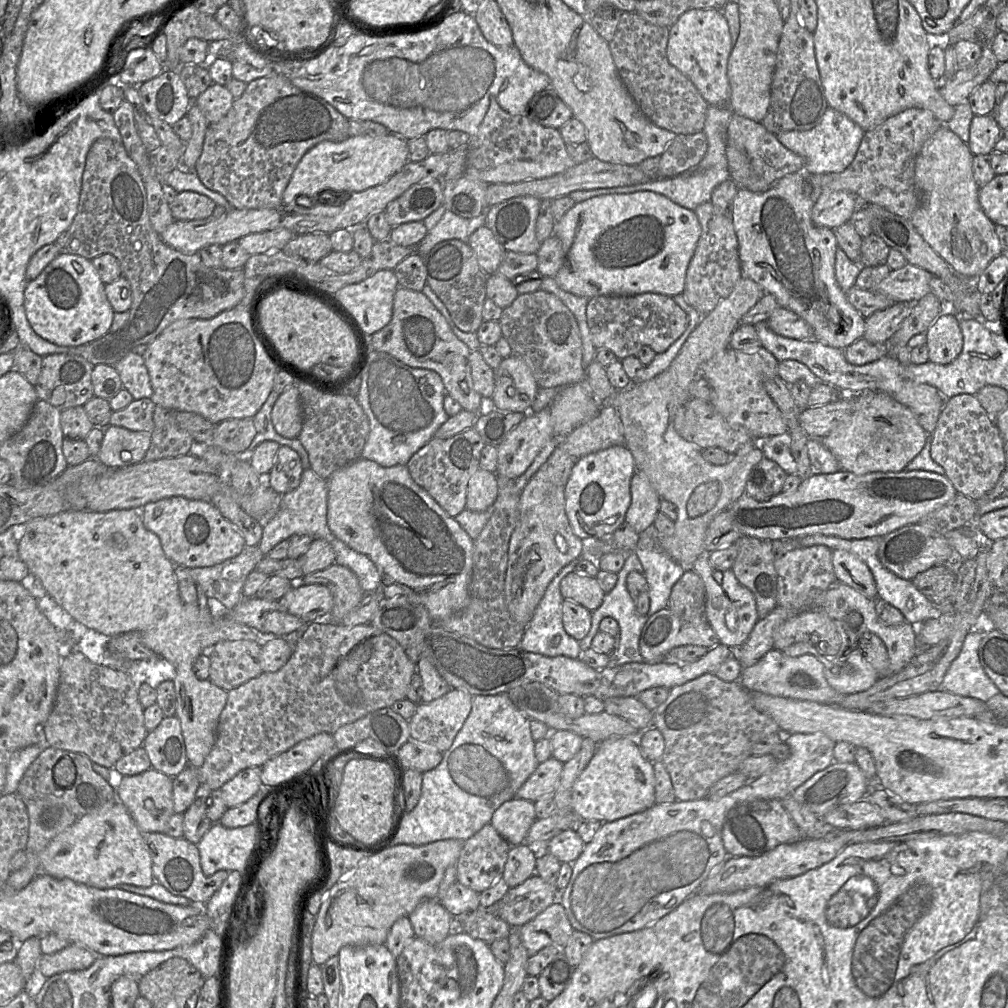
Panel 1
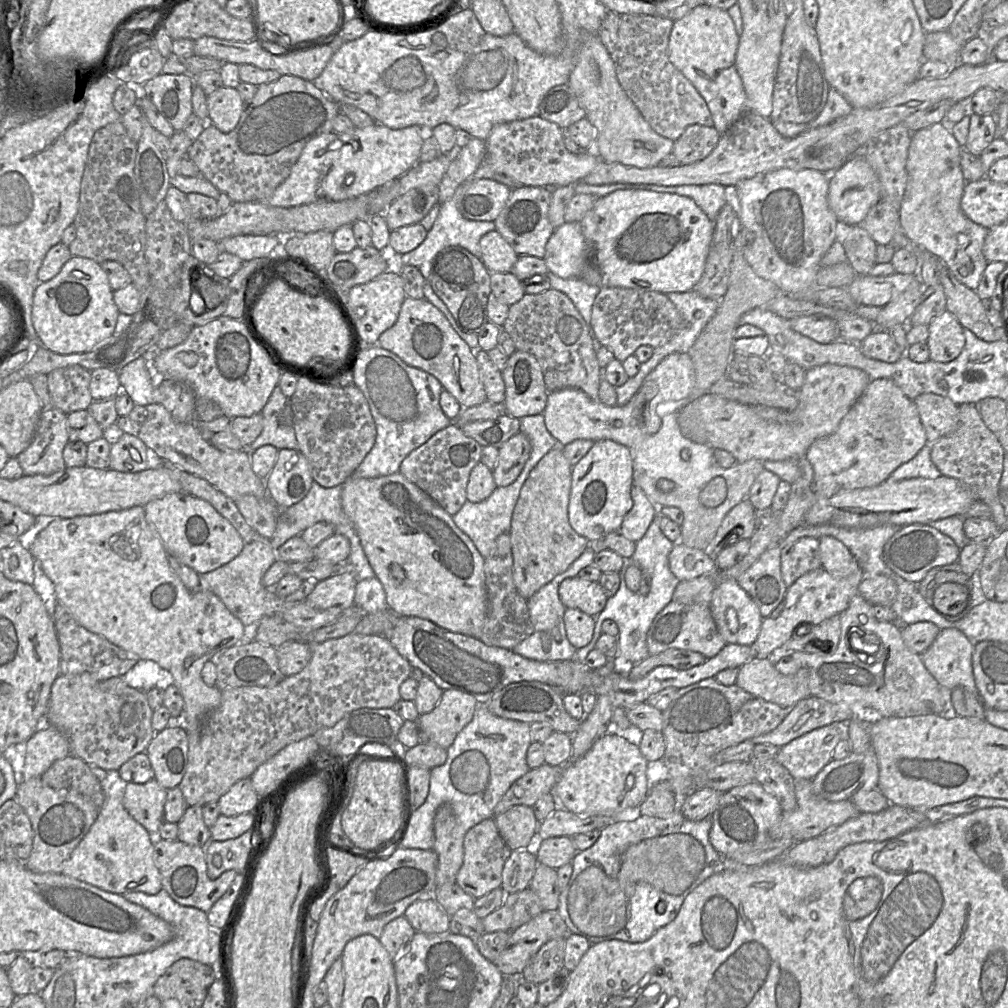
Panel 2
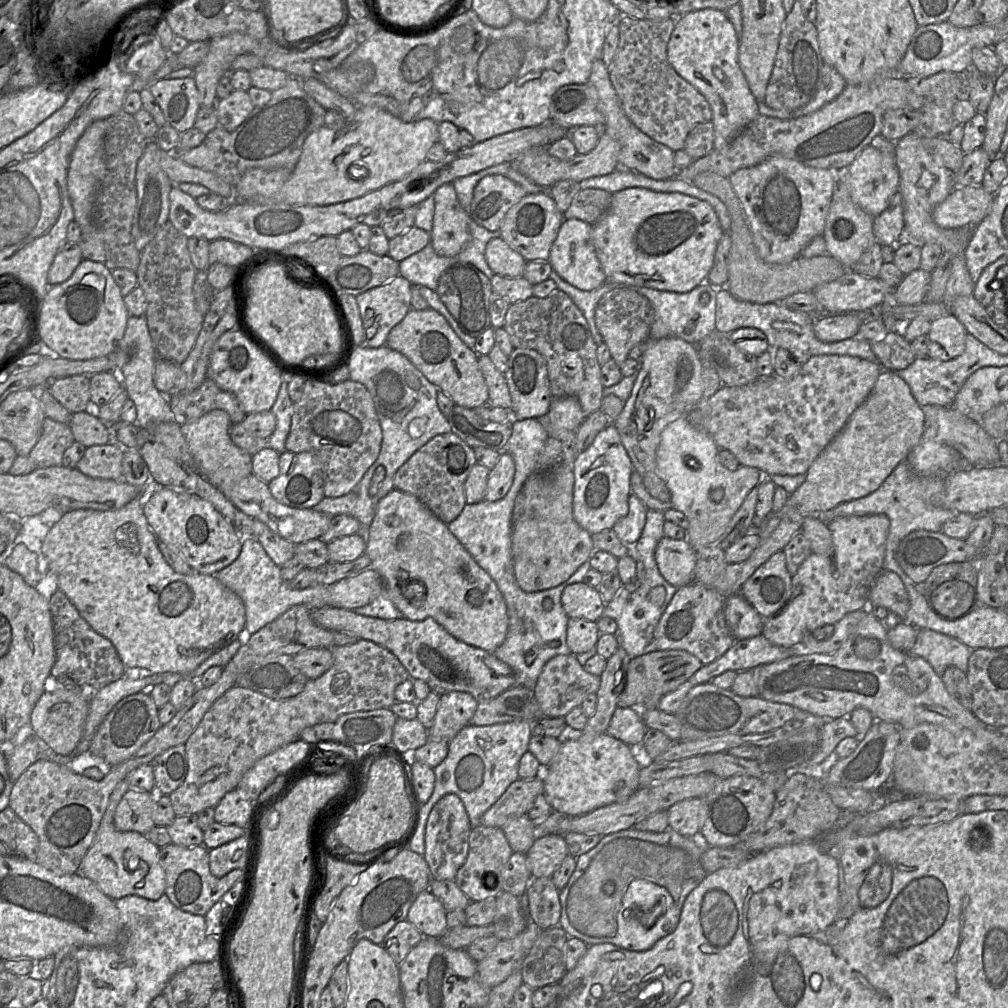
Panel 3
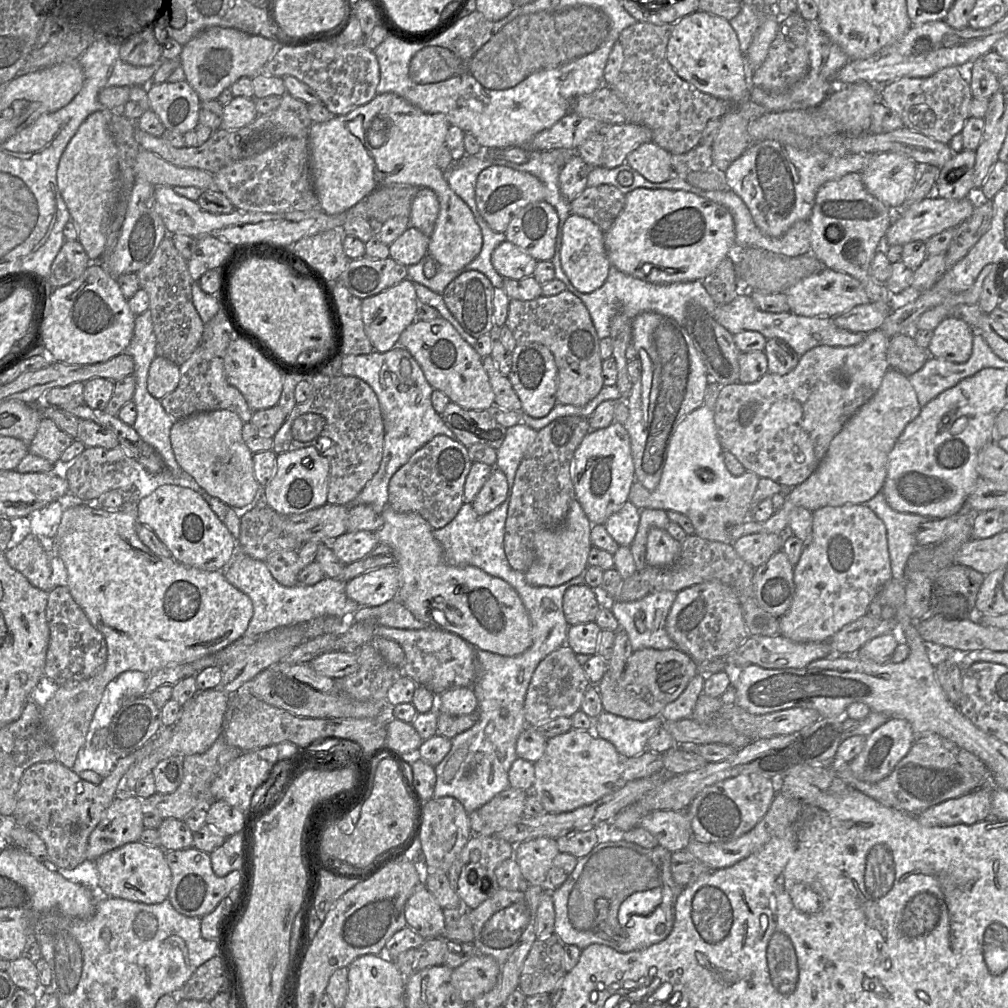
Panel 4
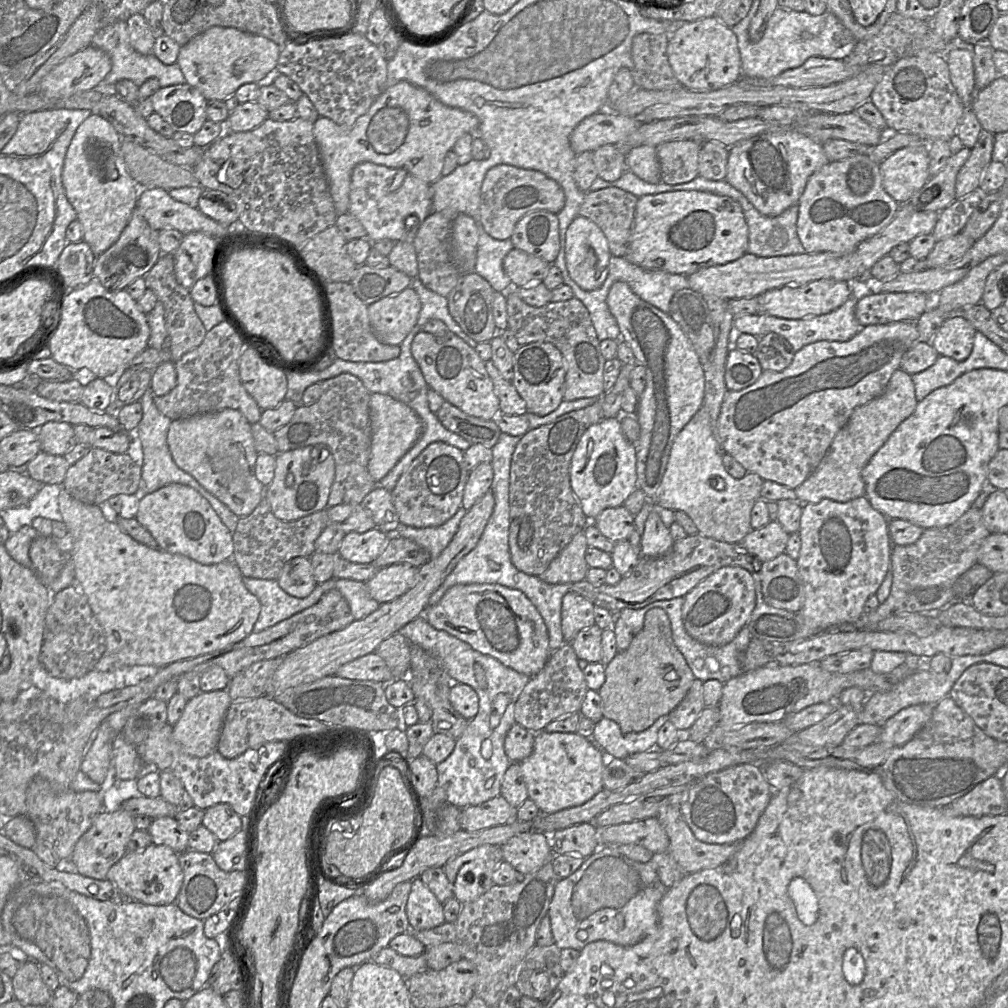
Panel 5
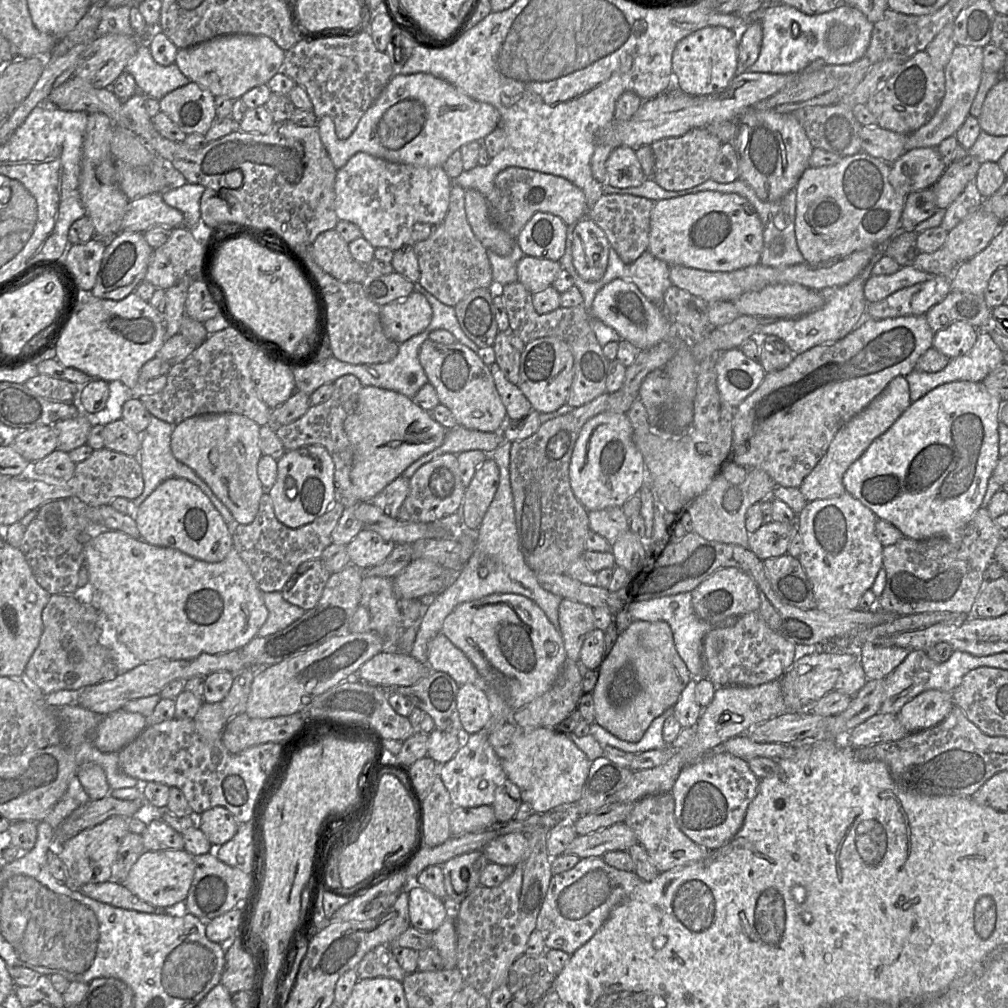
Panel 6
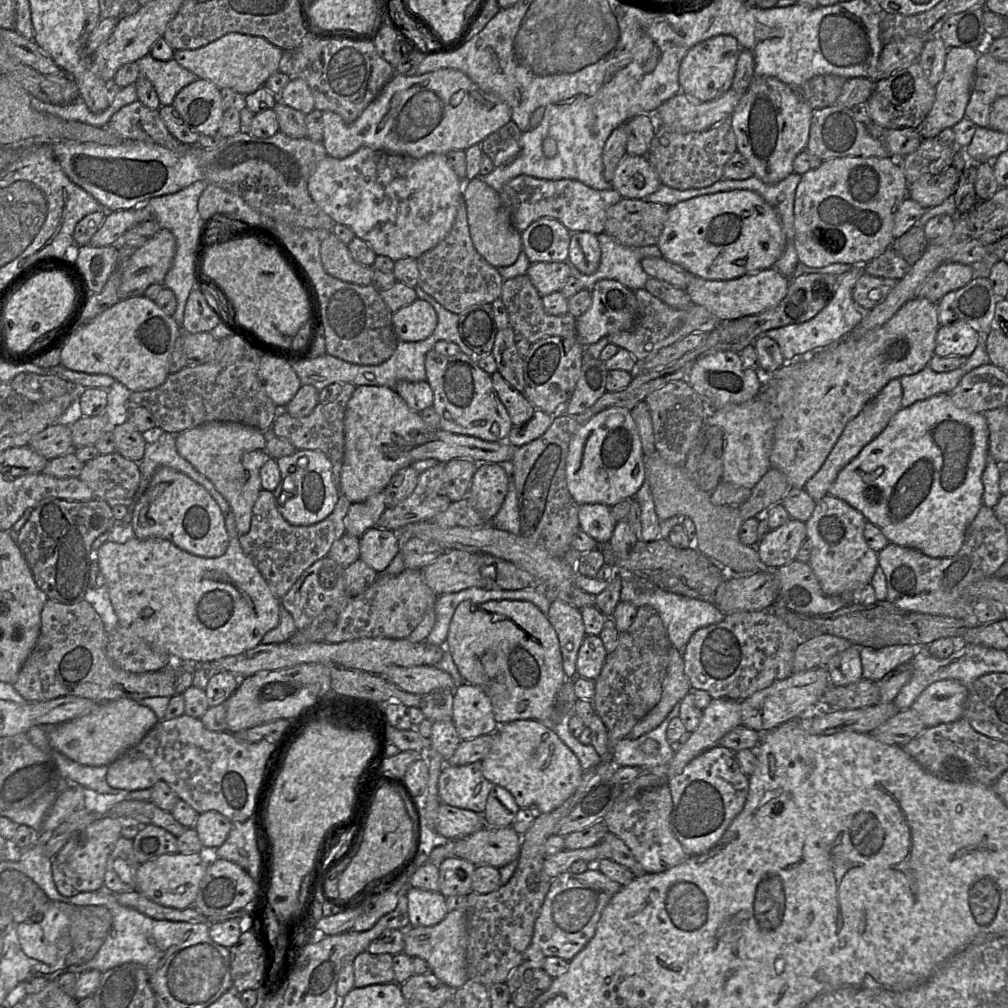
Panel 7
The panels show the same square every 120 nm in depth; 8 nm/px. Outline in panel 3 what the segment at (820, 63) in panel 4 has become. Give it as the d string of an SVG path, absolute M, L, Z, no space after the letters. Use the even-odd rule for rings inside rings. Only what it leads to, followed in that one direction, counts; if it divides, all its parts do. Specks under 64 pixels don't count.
M824 63L819 80L819 89L815 97L805 106L792 111L776 110L768 107L765 102L757 102L758 111L761 115L782 120L790 120L805 116L819 110L825 104L837 98L846 85L845 79L834 67Z

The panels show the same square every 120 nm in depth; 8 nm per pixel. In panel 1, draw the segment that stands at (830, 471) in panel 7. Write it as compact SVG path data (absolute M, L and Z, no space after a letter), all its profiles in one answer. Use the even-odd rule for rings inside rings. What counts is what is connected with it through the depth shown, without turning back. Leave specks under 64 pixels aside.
M863 390L856 394L856 411L821 441L838 459L841 469L864 475L904 470L923 449L929 434L913 412L888 393Z

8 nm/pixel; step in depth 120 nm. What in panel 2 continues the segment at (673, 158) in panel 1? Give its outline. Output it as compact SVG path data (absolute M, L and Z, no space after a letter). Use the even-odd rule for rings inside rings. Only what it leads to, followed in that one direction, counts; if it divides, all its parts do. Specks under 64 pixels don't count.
M690 125L674 141L672 152L681 165L706 158L716 147L721 134L712 126Z

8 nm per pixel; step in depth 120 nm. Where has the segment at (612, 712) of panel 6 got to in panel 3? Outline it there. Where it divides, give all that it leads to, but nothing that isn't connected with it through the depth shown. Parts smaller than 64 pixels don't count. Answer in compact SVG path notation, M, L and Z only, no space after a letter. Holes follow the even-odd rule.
M656 650L632 658L627 667L624 688L617 698L617 707L640 710L657 708L664 695L688 681L702 666L698 658L685 650Z

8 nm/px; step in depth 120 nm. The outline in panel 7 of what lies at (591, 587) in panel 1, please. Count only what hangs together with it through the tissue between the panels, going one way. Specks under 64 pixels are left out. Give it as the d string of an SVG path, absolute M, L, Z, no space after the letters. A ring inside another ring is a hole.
M556 599L550 603L547 618L559 640L566 679L573 679L577 675L578 650L586 635L580 609Z

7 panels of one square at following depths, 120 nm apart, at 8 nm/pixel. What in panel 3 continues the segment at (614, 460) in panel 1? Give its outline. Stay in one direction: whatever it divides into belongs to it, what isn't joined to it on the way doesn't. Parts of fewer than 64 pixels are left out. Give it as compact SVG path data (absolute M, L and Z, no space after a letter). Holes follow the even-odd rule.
M609 424L574 461L573 516L591 535L610 530L629 509L633 465L618 430Z

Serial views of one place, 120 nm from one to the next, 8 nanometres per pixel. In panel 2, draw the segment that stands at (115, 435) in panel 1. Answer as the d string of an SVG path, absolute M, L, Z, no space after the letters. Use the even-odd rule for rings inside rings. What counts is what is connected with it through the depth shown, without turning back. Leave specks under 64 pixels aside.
M123 433L110 447L109 469L123 473L137 473L151 466L163 464L137 437Z

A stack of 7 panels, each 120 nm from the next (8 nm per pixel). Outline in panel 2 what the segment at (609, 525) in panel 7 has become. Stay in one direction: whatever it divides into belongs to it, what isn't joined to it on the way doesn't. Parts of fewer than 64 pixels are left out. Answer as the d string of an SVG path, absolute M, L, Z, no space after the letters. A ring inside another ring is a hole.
M634 484L631 488L631 498L633 506L625 515L620 529L627 539L636 543L647 532L655 515L659 513L659 507L655 506L645 492Z

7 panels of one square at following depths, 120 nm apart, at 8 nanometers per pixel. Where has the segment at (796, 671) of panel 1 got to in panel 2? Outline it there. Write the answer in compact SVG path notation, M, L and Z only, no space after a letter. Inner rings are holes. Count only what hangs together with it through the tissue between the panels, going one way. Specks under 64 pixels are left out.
M753 658L739 668L736 683L744 691L765 701L777 704L780 707L790 709L799 701L810 696L809 670L799 669L795 674L783 675L779 673L771 658Z

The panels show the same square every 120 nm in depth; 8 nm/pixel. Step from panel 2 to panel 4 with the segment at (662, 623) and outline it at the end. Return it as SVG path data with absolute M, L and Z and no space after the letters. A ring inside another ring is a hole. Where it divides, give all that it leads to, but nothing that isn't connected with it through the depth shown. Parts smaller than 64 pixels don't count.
M712 580L679 591L666 618L666 631L697 664L725 658L749 636L738 598L732 589Z

